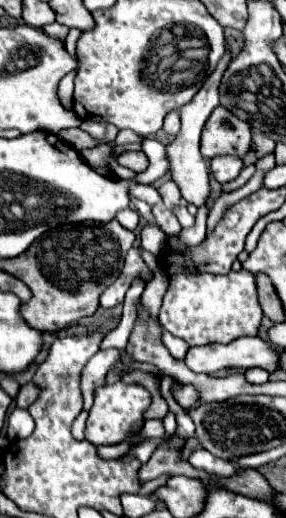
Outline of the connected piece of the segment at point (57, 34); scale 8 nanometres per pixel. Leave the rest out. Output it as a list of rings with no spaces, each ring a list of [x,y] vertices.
[[[54,22],[54,24],[50,24],[50,26],[42,28],[42,30],[44,30],[48,36],[52,36],[52,38],[56,38],[56,40],[60,40],[60,42],[64,42],[66,36],[68,36],[68,28],[62,26],[62,24],[58,24],[58,22]]]

